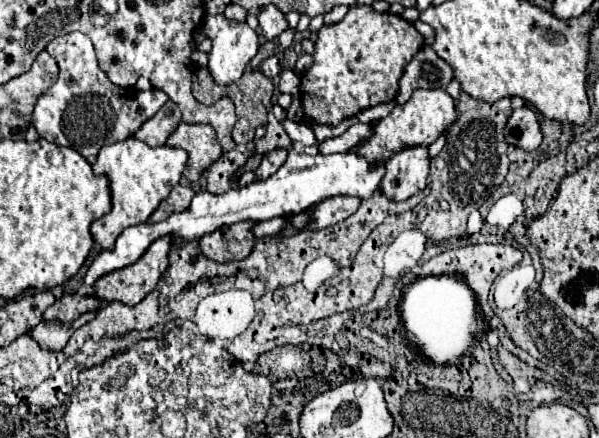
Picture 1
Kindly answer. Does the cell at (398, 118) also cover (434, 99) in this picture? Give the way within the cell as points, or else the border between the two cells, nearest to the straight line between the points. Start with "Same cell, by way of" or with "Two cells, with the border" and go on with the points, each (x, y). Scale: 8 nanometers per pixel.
Same cell, by way of (416, 110)

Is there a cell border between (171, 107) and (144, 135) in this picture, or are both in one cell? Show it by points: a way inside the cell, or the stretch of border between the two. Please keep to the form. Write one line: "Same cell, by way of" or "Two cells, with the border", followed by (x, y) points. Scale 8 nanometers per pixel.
Same cell, by way of (157, 119)

